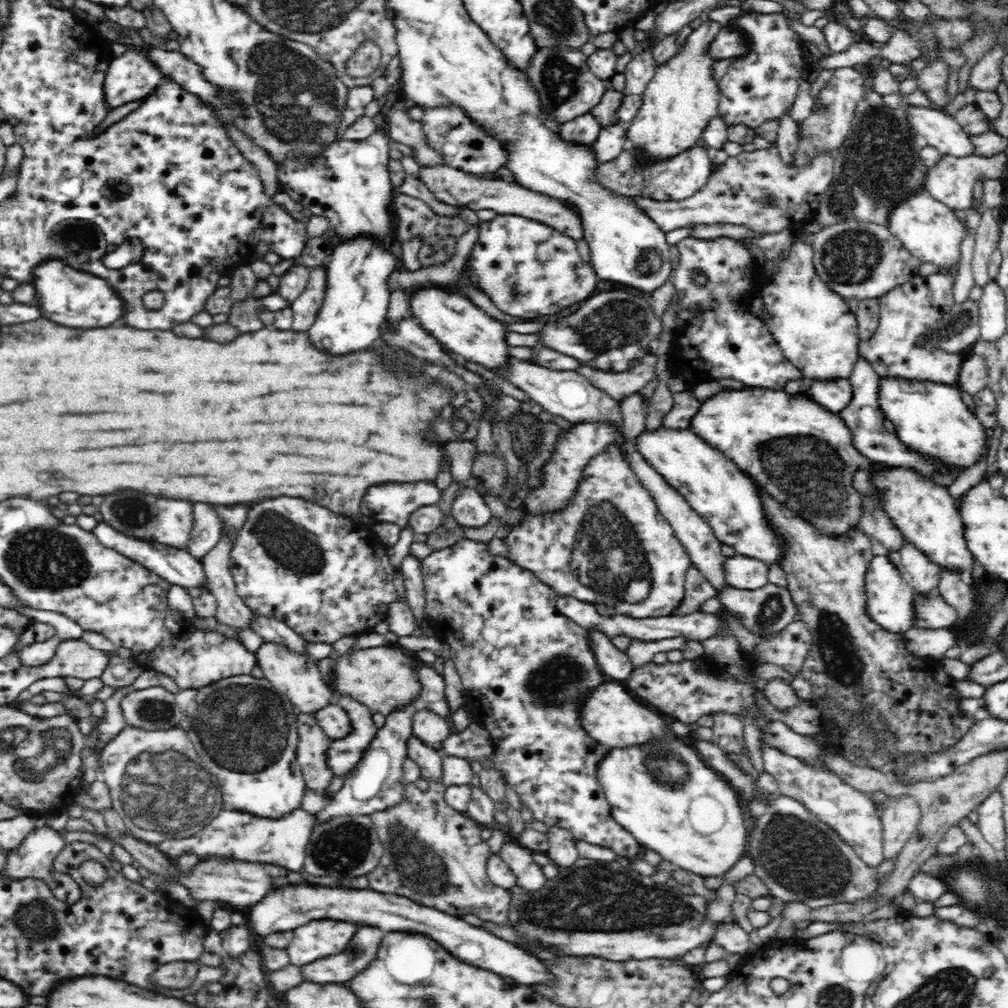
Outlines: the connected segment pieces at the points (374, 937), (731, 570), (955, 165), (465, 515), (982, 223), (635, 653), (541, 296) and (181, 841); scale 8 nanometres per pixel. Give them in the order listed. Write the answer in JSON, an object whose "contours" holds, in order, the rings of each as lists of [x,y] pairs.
{"contours":[[[[373,926],[357,927],[357,930],[342,950],[302,966],[306,979],[348,983],[364,972],[376,960],[385,932]]],[[[736,554],[726,560],[726,579],[730,586],[754,590],[769,583],[766,562],[748,555]]],[[[1005,152],[996,153],[994,156],[978,156],[974,153],[966,153],[964,156],[955,156],[952,153],[940,153],[940,158],[930,166],[926,167],[926,174],[924,177],[924,184],[928,187],[929,192],[938,198],[941,202],[946,202],[952,210],[967,209],[972,202],[972,196],[974,194],[974,186],[976,186],[976,180],[986,180],[986,179],[999,179],[1003,174],[1004,170],[1007,168],[1007,156]]],[[[461,486],[457,493],[451,514],[459,525],[476,528],[488,523],[492,512],[476,488]]],[[[988,209],[984,216],[979,218],[979,225],[974,234],[973,255],[971,258],[971,270],[975,280],[975,286],[984,288],[991,281],[988,273],[988,259],[992,250],[997,248],[999,237],[998,220]]],[[[678,637],[672,639],[660,638],[660,640],[632,638],[624,652],[633,664],[633,667],[637,667],[646,662],[652,662],[654,656],[658,653],[665,654],[669,650],[681,649],[682,644],[684,644],[684,638]]],[[[497,214],[492,220],[481,221],[477,241],[471,246],[465,261],[463,274],[488,295],[498,310],[526,319],[554,314],[564,307],[587,299],[598,282],[595,271],[581,257],[577,241],[545,222],[517,214]]],[[[301,806],[277,817],[247,813],[243,810],[222,810],[193,835],[182,838],[168,836],[157,847],[171,858],[184,851],[194,851],[197,857],[207,854],[230,855],[248,861],[262,861],[297,871],[304,865],[308,839],[313,828],[313,814]]]]}

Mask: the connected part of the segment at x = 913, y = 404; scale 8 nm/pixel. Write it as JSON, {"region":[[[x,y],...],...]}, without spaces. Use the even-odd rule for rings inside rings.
{"region":[[[878,375],[877,401],[879,410],[885,416],[888,426],[910,447],[914,447],[928,455],[962,463],[968,468],[982,456],[982,448],[986,444],[984,427],[960,397],[961,390],[956,384],[918,380],[900,375]]]}

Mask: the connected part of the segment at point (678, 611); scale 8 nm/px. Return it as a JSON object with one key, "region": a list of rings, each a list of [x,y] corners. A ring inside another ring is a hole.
{"region":[[[694,564],[686,570],[684,582],[681,601],[674,607],[670,616],[686,616],[703,611],[704,604],[717,596],[717,592],[705,581]]]}

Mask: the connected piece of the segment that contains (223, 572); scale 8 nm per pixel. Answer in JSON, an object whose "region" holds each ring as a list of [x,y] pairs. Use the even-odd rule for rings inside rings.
{"region":[[[232,523],[223,525],[216,542],[213,544],[213,548],[205,555],[202,555],[200,560],[204,576],[204,588],[214,593],[218,601],[216,619],[220,623],[234,628],[249,627],[248,620],[252,618],[252,610],[250,610],[249,606],[246,605],[235,589],[236,581],[230,568],[231,550],[235,541],[236,531],[236,527],[232,527]]]}

